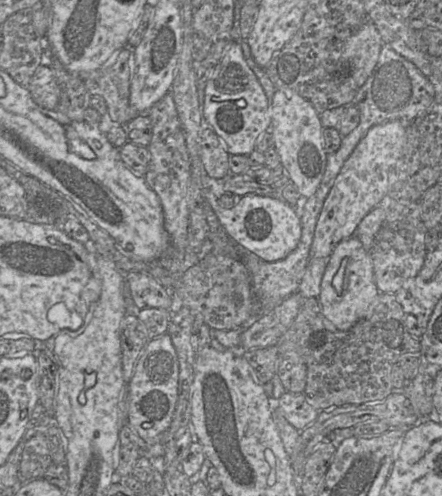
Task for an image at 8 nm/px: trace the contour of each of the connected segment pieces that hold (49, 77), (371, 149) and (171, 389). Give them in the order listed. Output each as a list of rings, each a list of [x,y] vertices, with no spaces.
[[[41,64],[26,88],[34,102],[46,110],[56,110],[59,103],[59,88],[53,70]]]
[[[392,120],[392,121],[386,121],[384,123],[378,124],[373,126],[368,130],[368,132],[365,134],[365,136],[360,140],[358,145],[355,147],[351,155],[348,157],[348,159],[344,162],[339,174],[337,175],[334,184],[329,191],[323,207],[321,209],[321,212],[318,216],[315,231],[314,231],[314,236],[313,240],[311,243],[311,248],[310,248],[310,258],[311,259],[317,259],[317,258],[327,258],[327,263],[328,263],[328,258],[332,254],[334,248],[343,240],[354,236],[356,229],[361,222],[361,220],[375,207],[377,207],[380,202],[383,200],[383,198],[387,195],[387,190],[388,190],[388,185],[390,184],[390,172],[398,165],[400,162],[401,158],[404,156],[404,149],[405,149],[405,141],[406,141],[406,127],[398,120]]]
[[[168,332],[149,339],[128,383],[128,424],[145,442],[152,442],[170,427],[178,400],[179,361]]]

